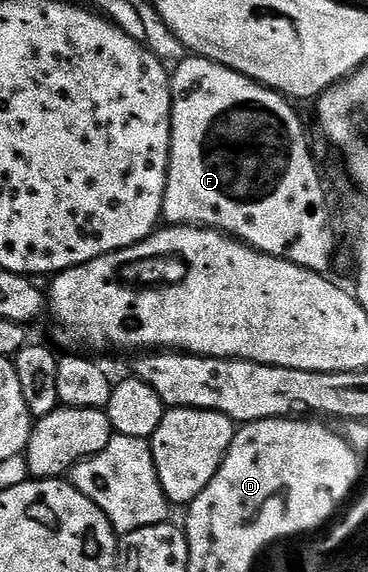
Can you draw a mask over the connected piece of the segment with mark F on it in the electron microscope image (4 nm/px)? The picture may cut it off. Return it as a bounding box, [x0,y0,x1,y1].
[164,56,336,271]

